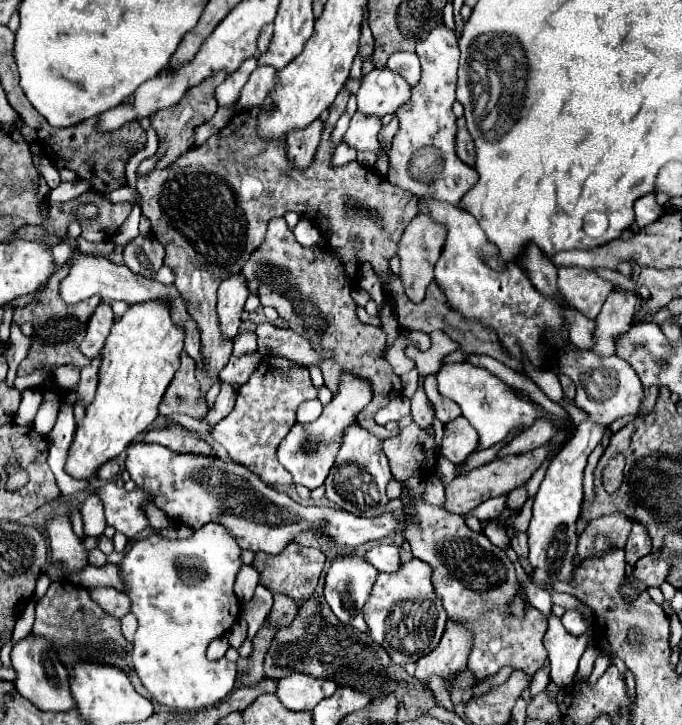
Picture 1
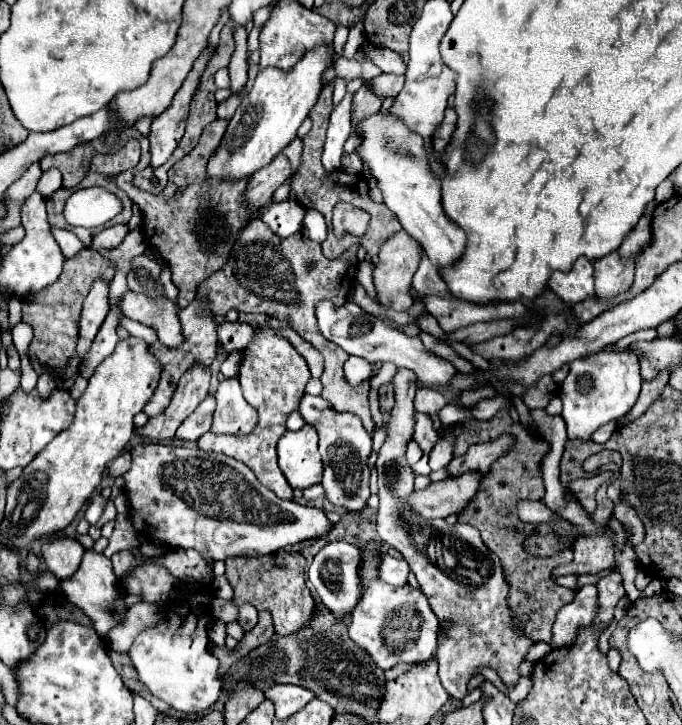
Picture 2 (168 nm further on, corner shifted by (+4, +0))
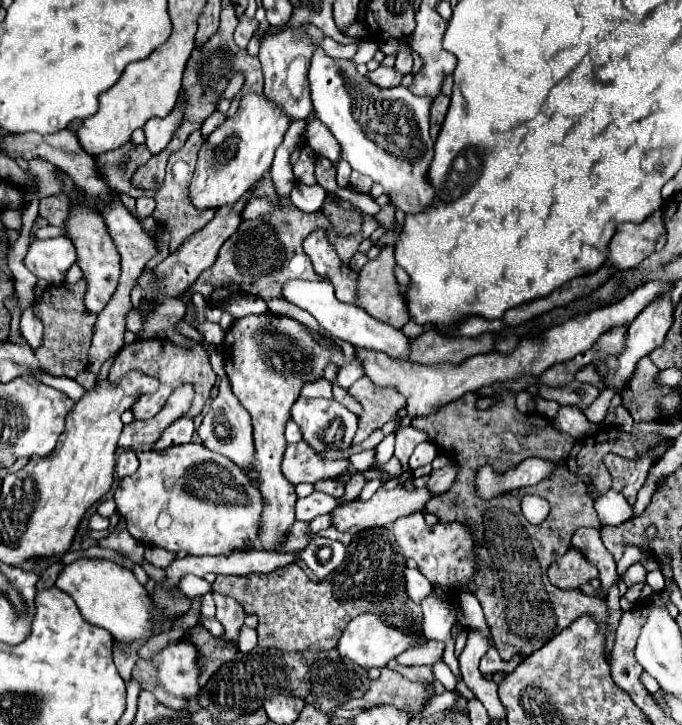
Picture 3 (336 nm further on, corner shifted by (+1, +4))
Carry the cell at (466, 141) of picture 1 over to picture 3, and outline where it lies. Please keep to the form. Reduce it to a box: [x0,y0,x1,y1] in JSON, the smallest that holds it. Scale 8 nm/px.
[431,94,449,140]

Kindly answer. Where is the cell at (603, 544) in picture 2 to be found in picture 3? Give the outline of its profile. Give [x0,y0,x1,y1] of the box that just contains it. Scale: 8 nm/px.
[547,548,599,588]

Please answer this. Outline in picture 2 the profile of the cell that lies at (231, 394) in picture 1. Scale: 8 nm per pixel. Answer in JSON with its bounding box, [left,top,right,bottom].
[176,398,216,442]

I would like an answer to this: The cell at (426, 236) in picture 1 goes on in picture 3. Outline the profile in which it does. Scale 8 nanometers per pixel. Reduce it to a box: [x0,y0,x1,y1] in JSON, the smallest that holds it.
[357,246,409,328]

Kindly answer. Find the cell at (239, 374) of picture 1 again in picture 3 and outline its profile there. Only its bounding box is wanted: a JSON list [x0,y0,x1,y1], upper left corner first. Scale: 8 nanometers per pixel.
[197,378,255,478]

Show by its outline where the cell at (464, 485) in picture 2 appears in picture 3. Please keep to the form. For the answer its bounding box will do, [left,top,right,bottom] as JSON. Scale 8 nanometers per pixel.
[333,486,435,534]

